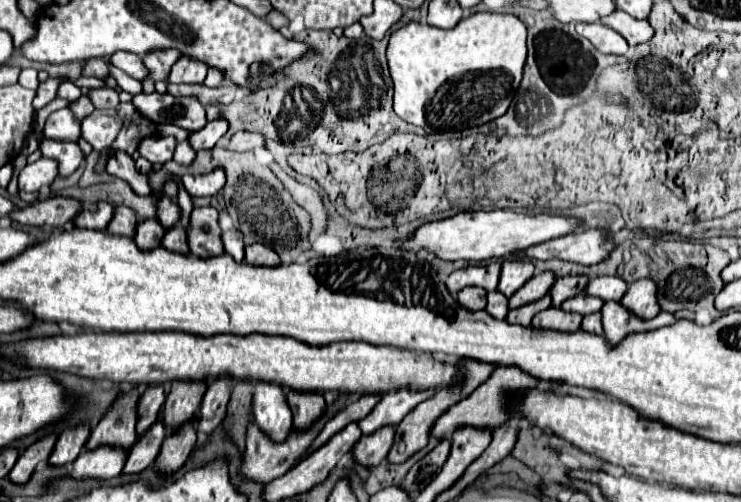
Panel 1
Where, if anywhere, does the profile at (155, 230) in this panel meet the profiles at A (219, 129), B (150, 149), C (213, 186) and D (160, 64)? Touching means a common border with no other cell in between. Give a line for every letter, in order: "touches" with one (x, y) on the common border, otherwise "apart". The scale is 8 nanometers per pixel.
A: apart
B: apart
C: apart
D: apart

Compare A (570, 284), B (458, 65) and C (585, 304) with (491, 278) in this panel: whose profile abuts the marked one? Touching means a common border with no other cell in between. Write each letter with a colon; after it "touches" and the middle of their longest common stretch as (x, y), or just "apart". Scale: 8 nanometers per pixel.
A: apart
B: apart
C: apart

